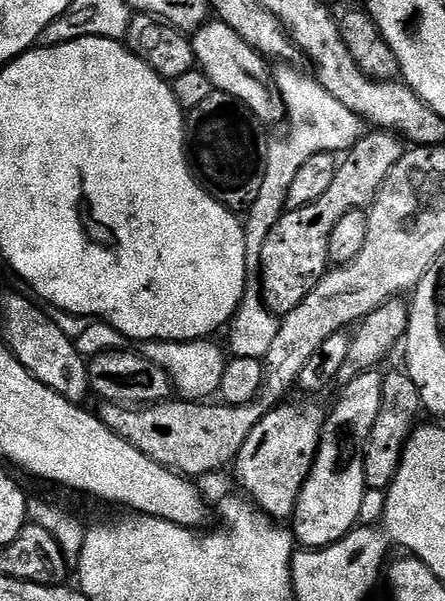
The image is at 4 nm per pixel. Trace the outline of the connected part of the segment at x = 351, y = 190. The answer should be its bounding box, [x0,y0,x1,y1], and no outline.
[256,129,404,316]

